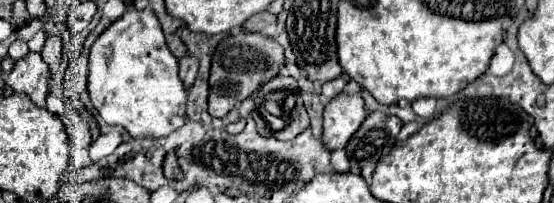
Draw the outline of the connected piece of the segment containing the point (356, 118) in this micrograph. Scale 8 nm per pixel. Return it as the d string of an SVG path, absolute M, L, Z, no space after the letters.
M340 94L332 98L324 108L322 122L322 146L326 150L340 150L350 140L352 132L360 128L368 116L364 100L360 94Z

